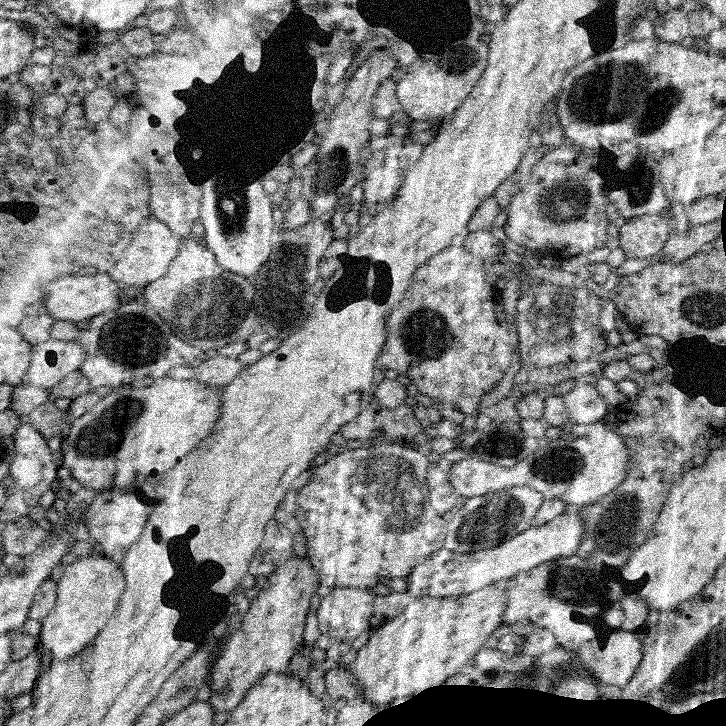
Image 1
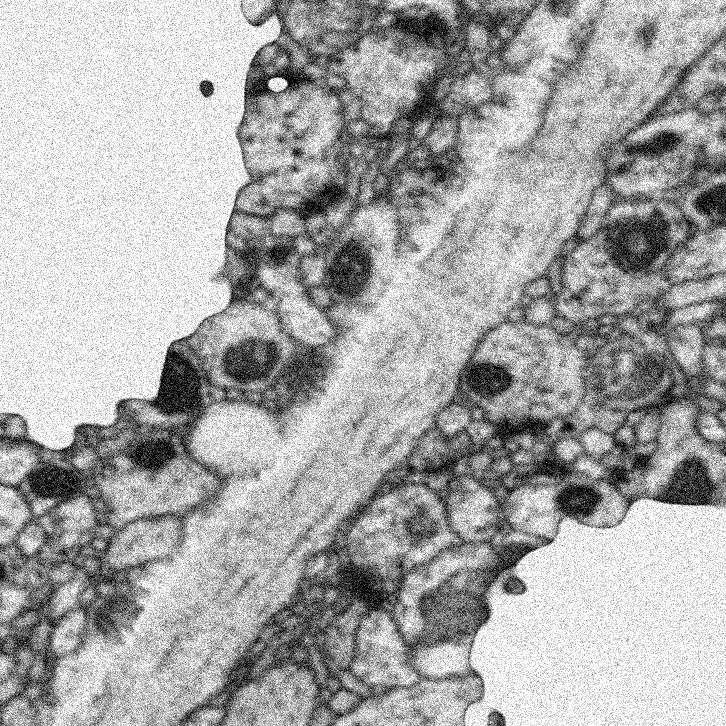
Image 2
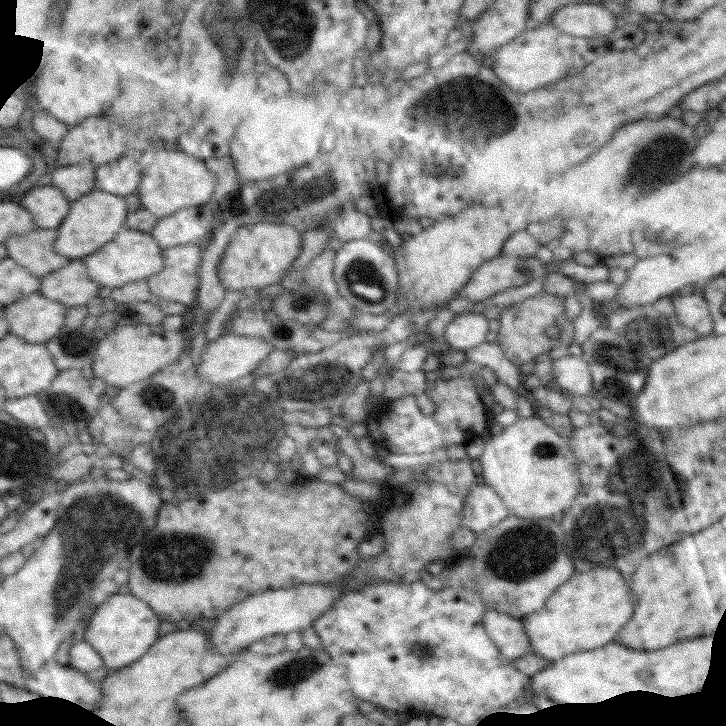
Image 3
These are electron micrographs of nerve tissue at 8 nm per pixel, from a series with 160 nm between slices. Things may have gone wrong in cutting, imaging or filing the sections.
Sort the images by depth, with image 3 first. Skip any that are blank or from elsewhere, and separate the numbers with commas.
3, 2, 1

